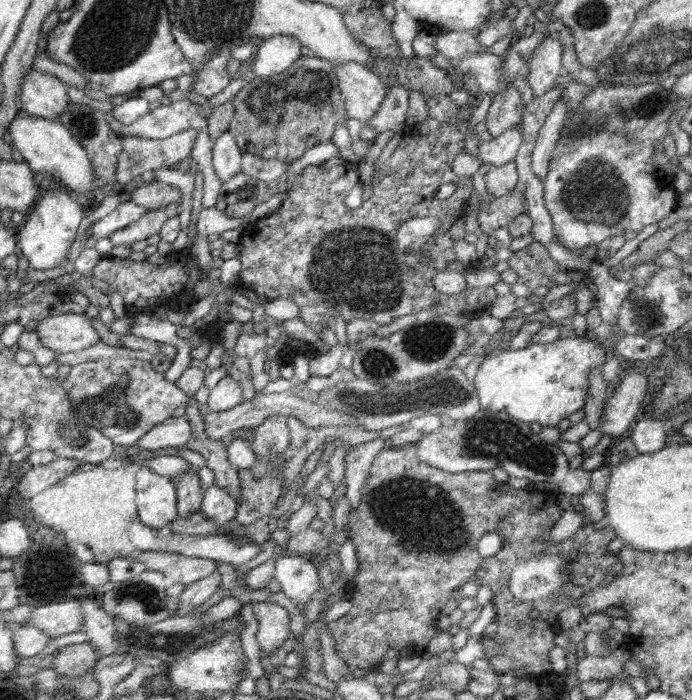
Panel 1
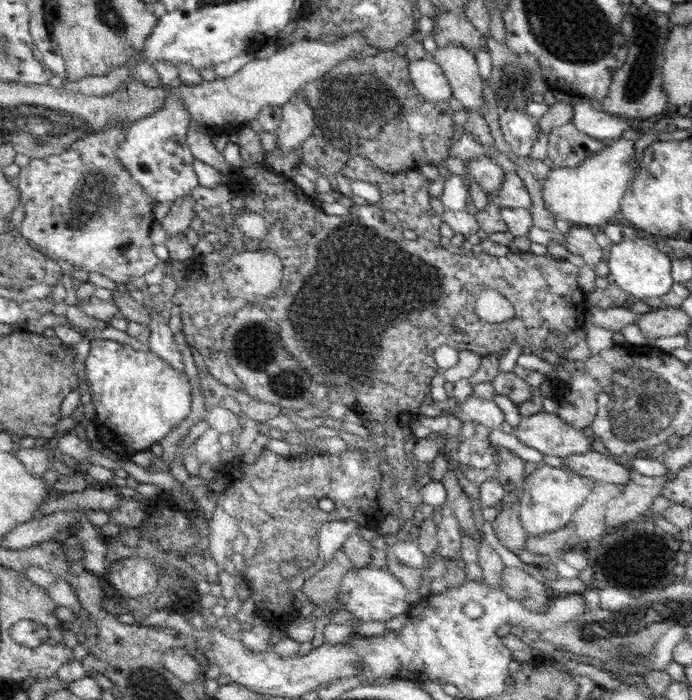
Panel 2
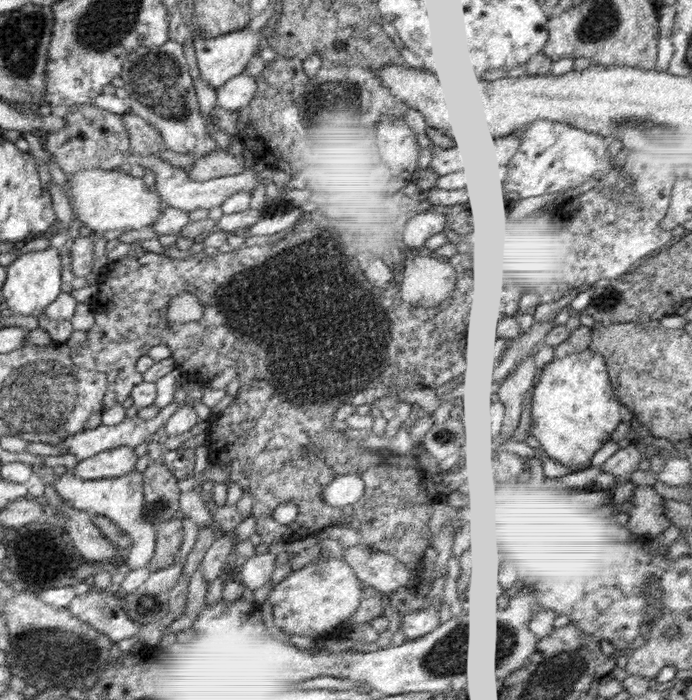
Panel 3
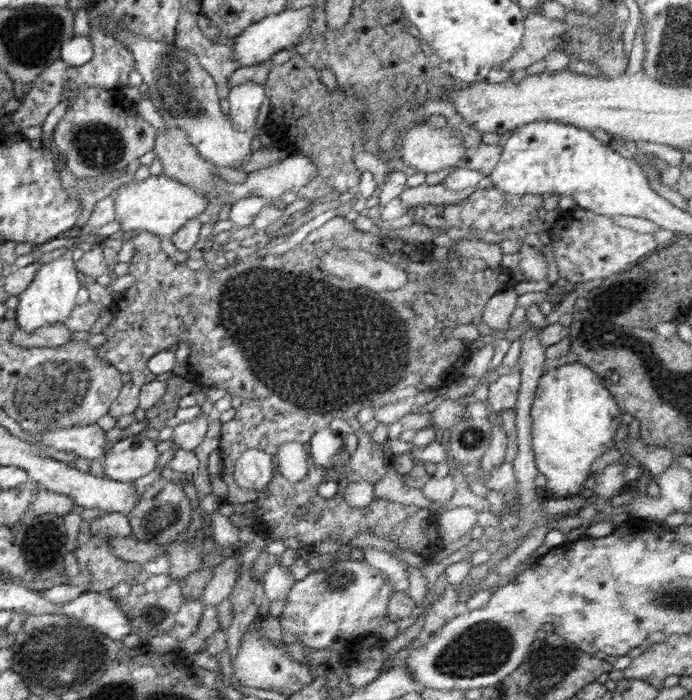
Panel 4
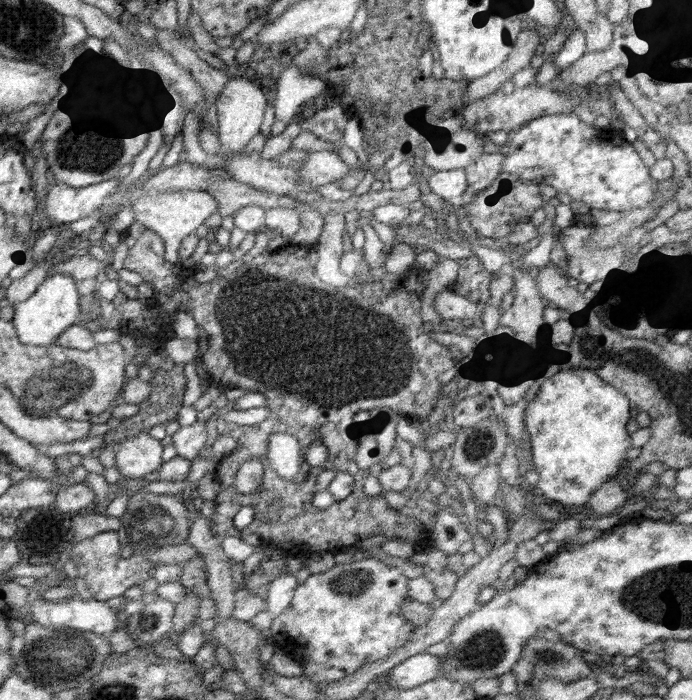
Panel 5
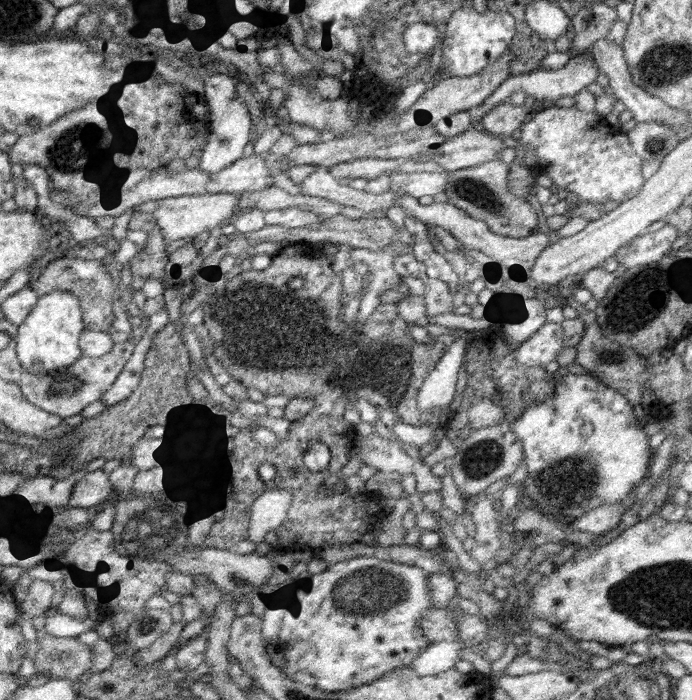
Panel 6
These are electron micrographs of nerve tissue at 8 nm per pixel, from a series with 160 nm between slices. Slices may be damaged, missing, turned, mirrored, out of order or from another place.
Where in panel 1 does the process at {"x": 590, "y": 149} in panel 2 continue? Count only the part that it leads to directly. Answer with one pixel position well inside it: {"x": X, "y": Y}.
{"x": 141, "y": 154}

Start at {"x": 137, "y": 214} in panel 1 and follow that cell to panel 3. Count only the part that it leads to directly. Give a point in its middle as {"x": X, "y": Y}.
{"x": 181, "y": 192}

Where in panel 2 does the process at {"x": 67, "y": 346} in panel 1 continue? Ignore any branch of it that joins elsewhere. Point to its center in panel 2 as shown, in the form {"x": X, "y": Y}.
{"x": 667, "y": 323}

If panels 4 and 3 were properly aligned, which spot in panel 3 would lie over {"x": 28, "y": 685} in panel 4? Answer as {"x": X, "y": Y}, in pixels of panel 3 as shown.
{"x": 21, "y": 685}

